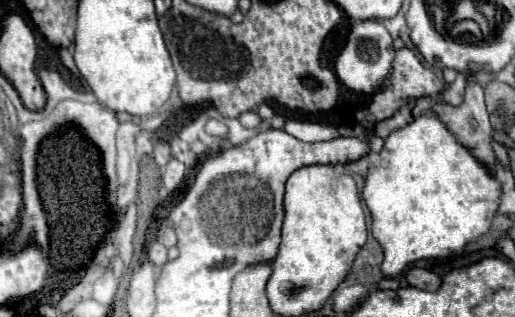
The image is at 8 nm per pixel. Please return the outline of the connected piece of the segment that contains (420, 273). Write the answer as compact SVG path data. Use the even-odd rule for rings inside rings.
M412 268L412 270L408 270L406 272L406 280L414 288L430 290L430 292L434 292L440 286L440 276L430 272L430 270L424 270L424 268Z

